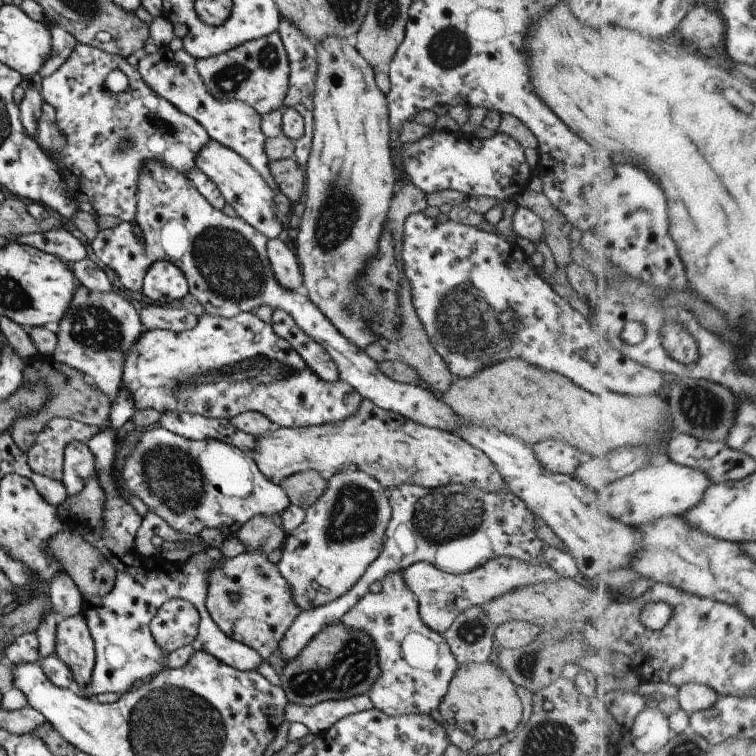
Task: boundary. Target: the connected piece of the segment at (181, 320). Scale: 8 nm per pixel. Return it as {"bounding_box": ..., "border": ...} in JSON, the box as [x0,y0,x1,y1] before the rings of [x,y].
{"bounding_box":[138,304,198,332],"border":[[[150,304],[140,308],[138,314],[148,331],[166,329],[180,332],[194,328],[198,324],[198,317],[184,312],[183,307],[172,308],[168,305]]]}

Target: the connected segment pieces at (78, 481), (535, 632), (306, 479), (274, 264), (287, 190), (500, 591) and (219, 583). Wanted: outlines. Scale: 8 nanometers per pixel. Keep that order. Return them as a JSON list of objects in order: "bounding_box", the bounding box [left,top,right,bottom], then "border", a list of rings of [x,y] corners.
[{"bounding_box":[63,441,96,496],"border":[[[70,441],[63,454],[63,478],[67,496],[78,494],[92,476],[96,476],[95,458],[87,443]]]},{"bounding_box":[495,621,542,649],"border":[[[508,621],[495,627],[495,637],[502,648],[517,649],[535,641],[542,629],[528,621]]]},{"bounding_box":[280,470,328,511],"border":[[[315,470],[294,473],[285,478],[280,485],[286,493],[290,504],[303,511],[313,507],[327,489],[328,480]]]},{"bounding_box":[267,238,303,291],"border":[[[279,238],[268,239],[267,253],[276,282],[289,291],[303,291],[303,274],[297,256]]]},{"bounding_box":[269,158,305,203],"border":[[[296,158],[271,161],[269,169],[281,193],[291,202],[296,203],[297,200],[300,200],[300,196],[305,192],[304,172]]]},{"bounding_box":[403,555,563,635],"border":[[[543,555],[531,561],[523,561],[511,556],[496,557],[485,562],[481,567],[462,574],[438,570],[426,561],[413,562],[403,570],[403,577],[405,584],[415,594],[424,624],[441,635],[448,630],[462,611],[471,606],[482,606],[506,593],[563,578],[543,559]]]},{"bounding_box":[205,549,300,661],"border":[[[254,549],[234,558],[224,558],[211,571],[205,605],[212,620],[227,637],[247,644],[264,661],[268,661],[271,653],[279,648],[284,633],[300,614],[293,598],[293,591],[281,575],[278,565],[270,562],[267,553]]]}]

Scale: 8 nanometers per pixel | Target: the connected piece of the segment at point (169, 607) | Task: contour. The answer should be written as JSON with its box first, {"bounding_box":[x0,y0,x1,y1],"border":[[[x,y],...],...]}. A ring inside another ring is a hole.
{"bounding_box":[149,599,199,652],"border":[[[172,599],[158,609],[149,627],[158,646],[170,652],[194,642],[199,612],[191,602]]]}

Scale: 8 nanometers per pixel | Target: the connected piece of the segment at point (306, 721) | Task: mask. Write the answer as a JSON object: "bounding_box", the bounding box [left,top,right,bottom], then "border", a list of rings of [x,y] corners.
{"bounding_box":[284,694,373,735],"border":[[[368,694],[337,701],[322,701],[311,707],[288,703],[284,721],[302,722],[309,732],[315,735],[327,734],[329,728],[342,717],[372,708],[373,704]]]}

